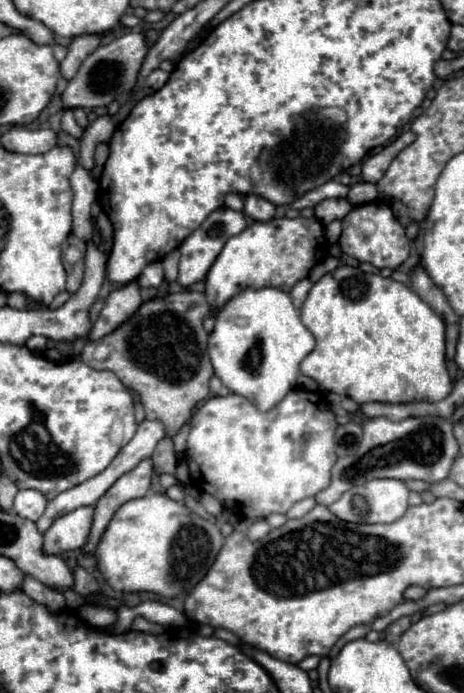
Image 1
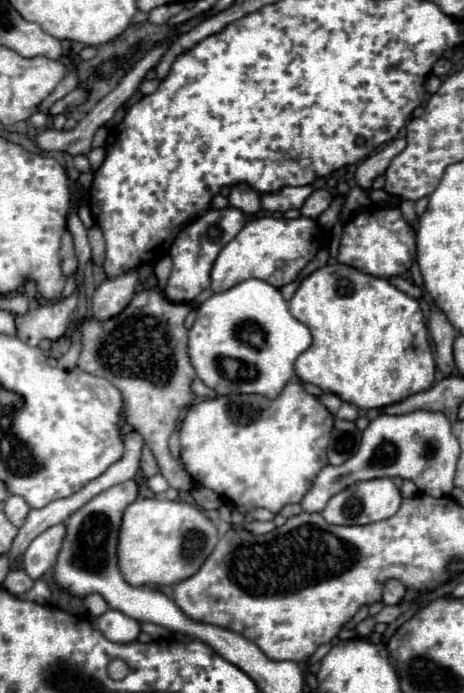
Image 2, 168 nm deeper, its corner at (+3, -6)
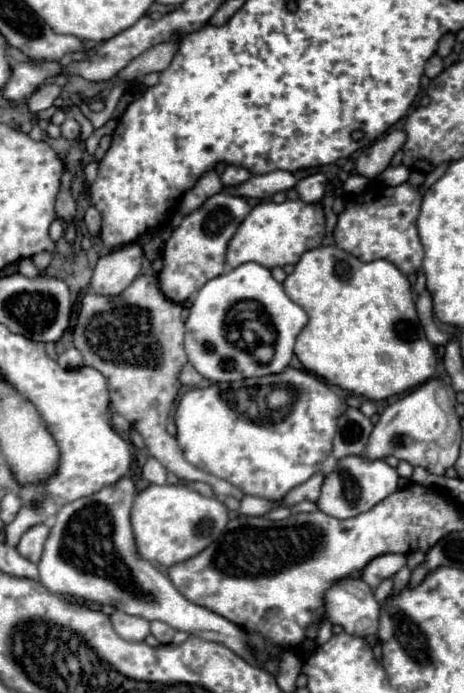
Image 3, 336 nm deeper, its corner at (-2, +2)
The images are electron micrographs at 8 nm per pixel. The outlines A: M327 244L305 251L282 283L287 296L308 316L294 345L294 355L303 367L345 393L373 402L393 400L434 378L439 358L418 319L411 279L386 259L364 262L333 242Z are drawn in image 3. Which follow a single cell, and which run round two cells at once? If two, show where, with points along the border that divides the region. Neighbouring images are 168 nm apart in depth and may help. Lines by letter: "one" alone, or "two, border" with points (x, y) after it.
A: one

